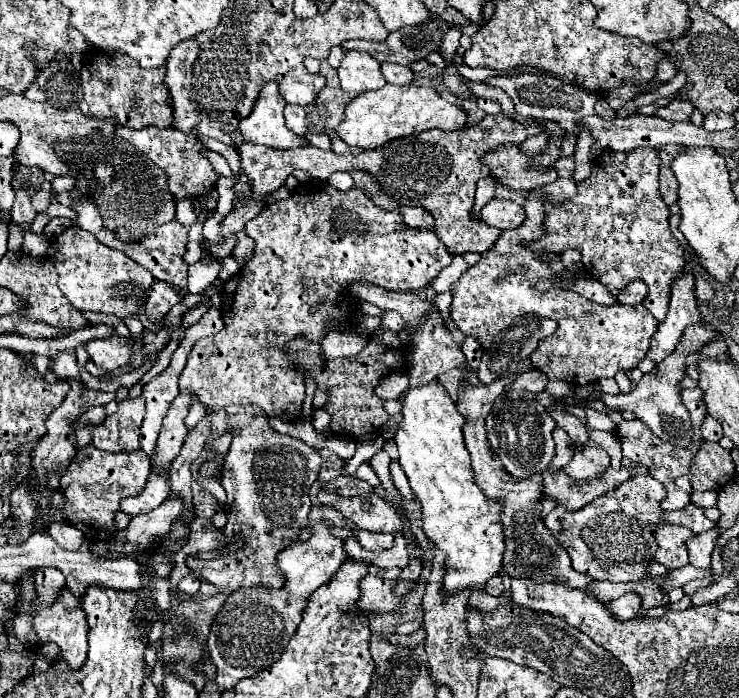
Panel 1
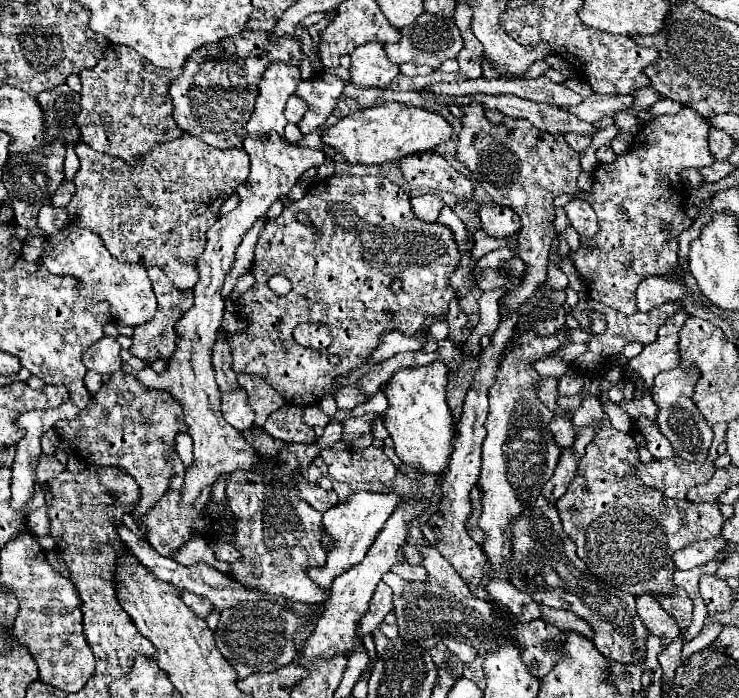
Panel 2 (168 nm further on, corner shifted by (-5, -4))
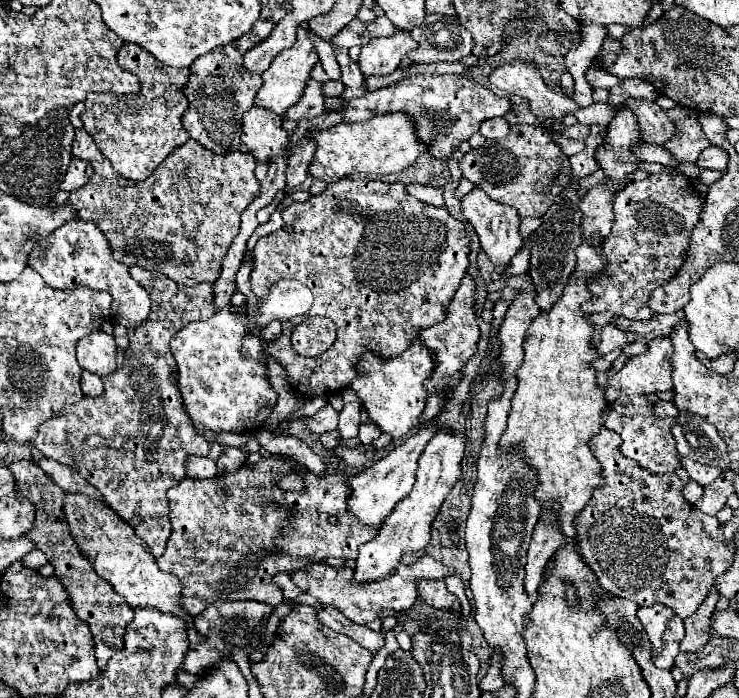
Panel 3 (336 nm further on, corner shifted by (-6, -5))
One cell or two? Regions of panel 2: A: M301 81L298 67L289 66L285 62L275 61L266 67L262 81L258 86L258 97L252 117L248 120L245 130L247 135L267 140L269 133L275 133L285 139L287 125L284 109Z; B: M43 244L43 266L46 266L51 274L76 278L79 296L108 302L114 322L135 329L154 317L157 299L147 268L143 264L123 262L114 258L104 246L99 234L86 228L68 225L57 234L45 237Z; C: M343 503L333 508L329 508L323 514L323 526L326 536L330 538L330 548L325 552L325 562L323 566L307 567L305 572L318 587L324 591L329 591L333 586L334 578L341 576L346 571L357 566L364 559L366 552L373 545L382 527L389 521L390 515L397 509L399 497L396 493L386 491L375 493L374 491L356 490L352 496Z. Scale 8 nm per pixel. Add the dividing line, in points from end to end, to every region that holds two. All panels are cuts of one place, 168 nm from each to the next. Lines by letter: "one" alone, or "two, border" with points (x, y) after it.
A: one
B: one
C: one

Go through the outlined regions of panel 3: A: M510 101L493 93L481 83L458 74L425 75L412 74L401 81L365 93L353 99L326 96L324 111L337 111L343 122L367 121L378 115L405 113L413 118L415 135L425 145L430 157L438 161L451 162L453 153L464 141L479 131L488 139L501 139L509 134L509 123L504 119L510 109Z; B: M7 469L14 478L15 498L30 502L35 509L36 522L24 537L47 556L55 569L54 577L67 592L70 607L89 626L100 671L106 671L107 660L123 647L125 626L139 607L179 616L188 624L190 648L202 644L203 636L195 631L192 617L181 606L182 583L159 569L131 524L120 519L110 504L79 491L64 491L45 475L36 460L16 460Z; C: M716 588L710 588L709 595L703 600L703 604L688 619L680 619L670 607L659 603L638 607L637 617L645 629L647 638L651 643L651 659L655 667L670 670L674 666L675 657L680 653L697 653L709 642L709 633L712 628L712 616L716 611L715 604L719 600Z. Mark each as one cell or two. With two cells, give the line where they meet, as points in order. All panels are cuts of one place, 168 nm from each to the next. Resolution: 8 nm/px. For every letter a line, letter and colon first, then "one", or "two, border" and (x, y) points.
A: two, border (503, 117), (494, 116), (487, 118), (479, 126), (479, 130)
B: two, border (64, 491), (62, 513), (79, 552), (93, 570), (107, 581), (133, 610)
C: two, border (684, 620), (685, 633), (680, 640), (680, 650)

